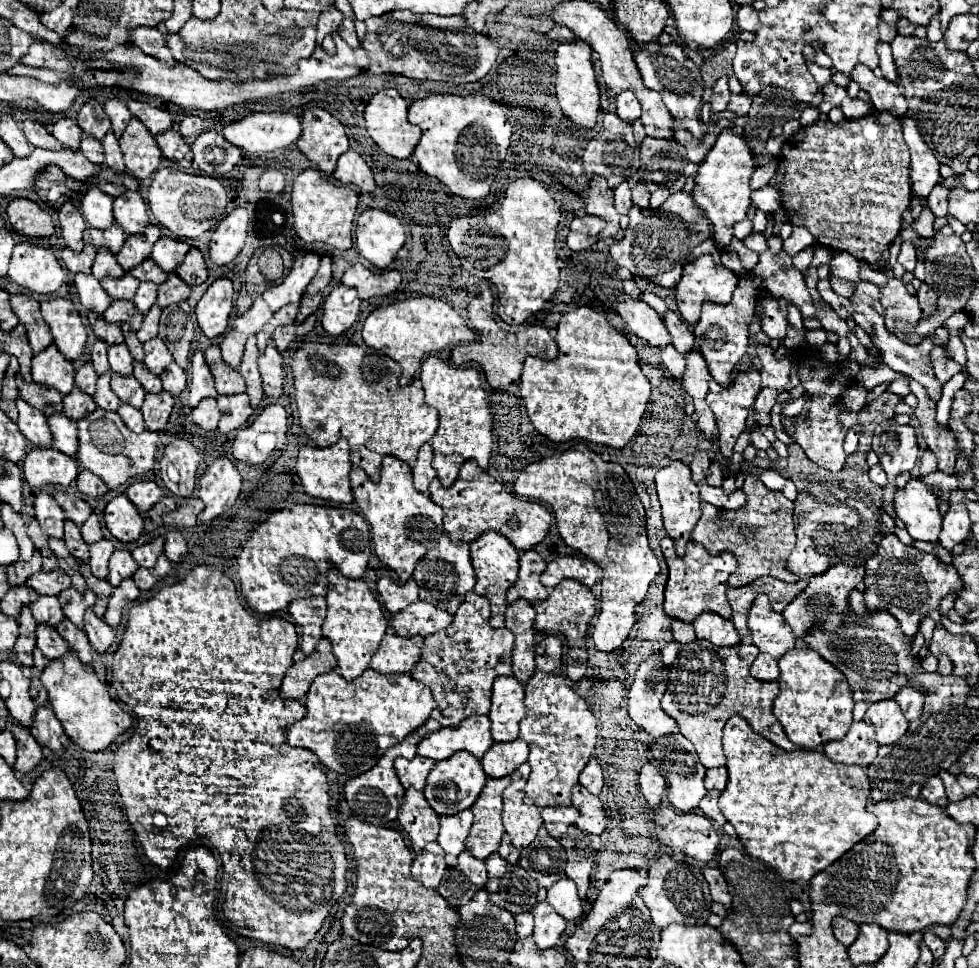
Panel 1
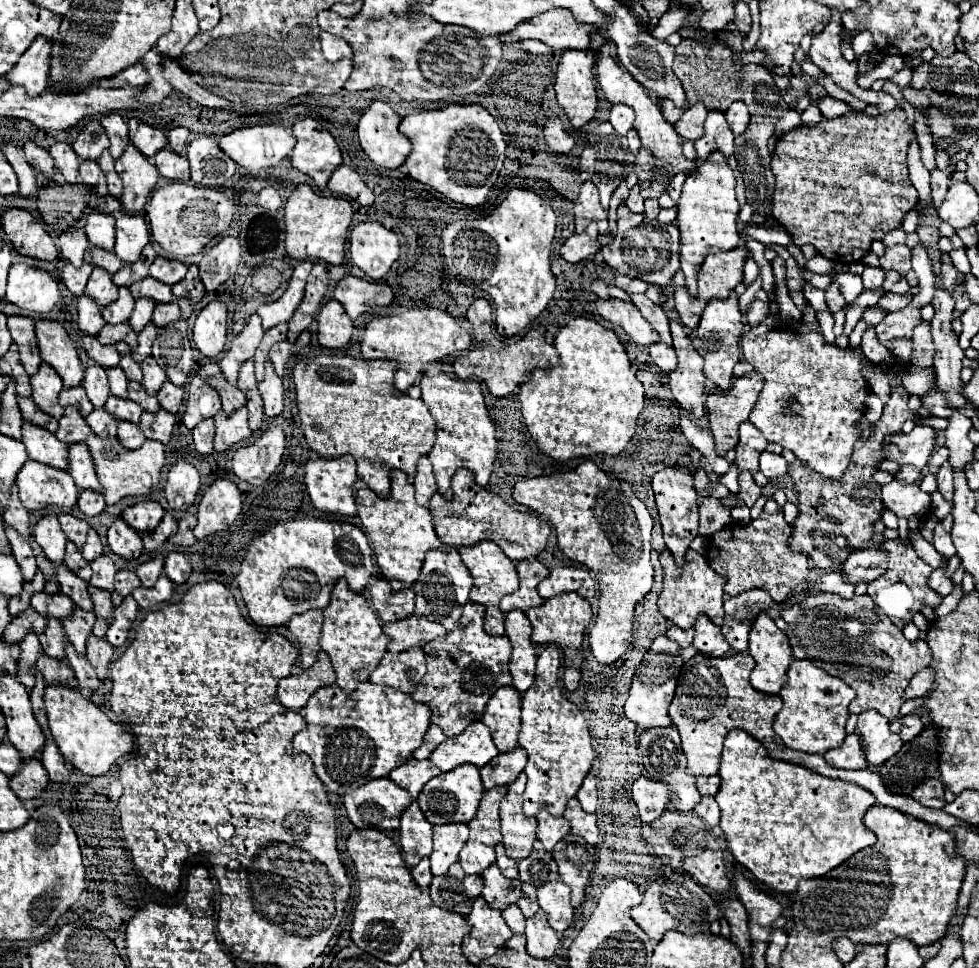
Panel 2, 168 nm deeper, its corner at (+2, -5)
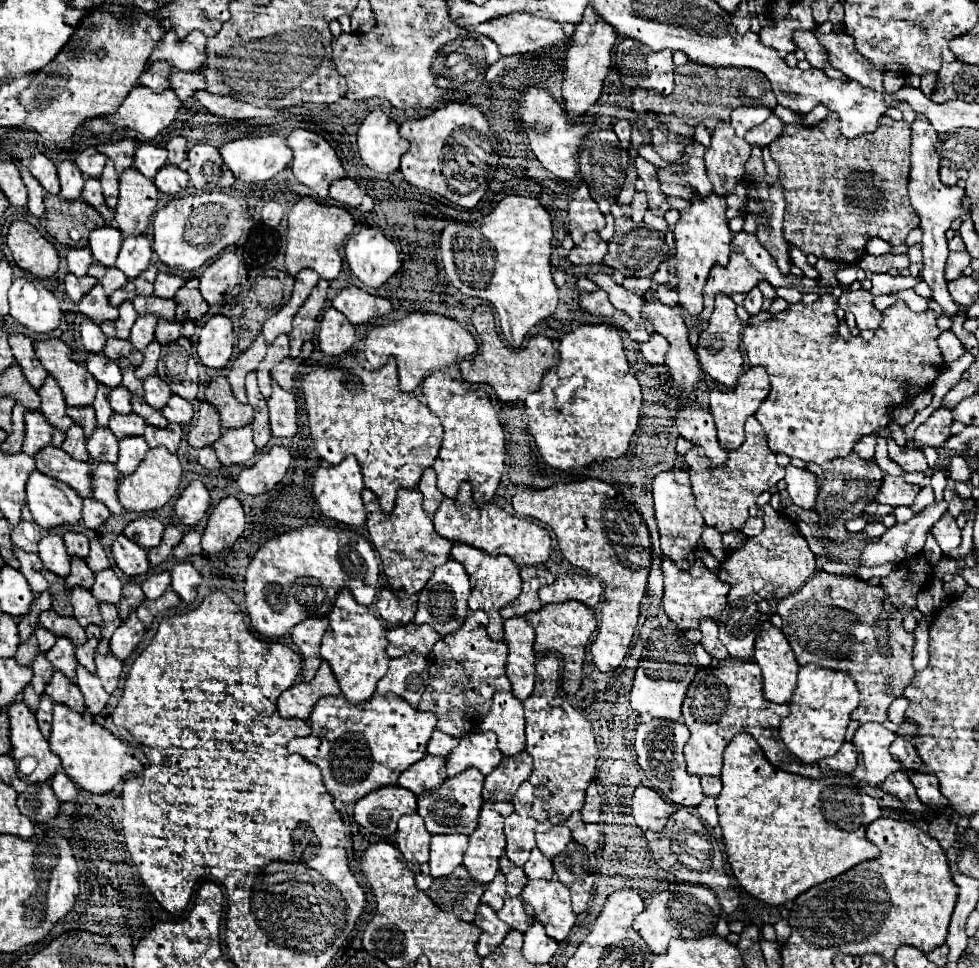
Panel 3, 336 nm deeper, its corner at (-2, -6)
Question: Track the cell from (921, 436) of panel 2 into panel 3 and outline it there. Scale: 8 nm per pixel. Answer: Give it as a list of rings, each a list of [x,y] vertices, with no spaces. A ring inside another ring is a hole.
[[[940,406],[924,424],[920,424],[914,432],[914,438],[922,444],[930,444],[934,448],[940,448],[942,442],[946,442],[950,438],[950,426],[954,422],[952,416],[952,408],[948,406]]]

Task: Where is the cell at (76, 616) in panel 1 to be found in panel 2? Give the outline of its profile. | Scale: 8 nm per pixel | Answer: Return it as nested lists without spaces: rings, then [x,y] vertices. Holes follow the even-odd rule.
[[[74,607],[74,613],[62,621],[66,639],[74,645],[78,653],[86,653],[86,637],[90,635],[94,621],[96,621],[96,615],[80,607]]]

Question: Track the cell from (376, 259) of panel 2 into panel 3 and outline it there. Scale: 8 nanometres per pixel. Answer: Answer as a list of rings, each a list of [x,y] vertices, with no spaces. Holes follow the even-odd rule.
[[[362,228],[344,246],[352,274],[368,288],[380,288],[398,268],[400,258],[392,240],[380,228]]]

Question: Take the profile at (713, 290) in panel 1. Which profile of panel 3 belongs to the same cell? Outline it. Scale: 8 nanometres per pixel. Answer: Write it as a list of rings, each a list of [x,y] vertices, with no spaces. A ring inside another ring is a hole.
[[[740,231],[735,234],[731,244],[731,256],[730,262],[726,268],[712,268],[710,270],[710,276],[708,276],[708,282],[704,286],[704,310],[702,310],[702,316],[704,320],[708,320],[712,316],[712,310],[714,310],[714,296],[724,292],[724,294],[746,294],[750,292],[758,282],[766,280],[770,282],[774,288],[780,288],[780,286],[798,286],[800,292],[818,292],[818,282],[816,280],[810,280],[806,276],[798,278],[794,274],[782,274],[776,266],[776,260],[770,256],[770,252],[758,242],[758,238],[754,234],[748,234],[748,232]]]

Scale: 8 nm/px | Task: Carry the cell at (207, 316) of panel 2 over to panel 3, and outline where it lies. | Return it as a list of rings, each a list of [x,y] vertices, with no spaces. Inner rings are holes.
[[[212,316],[200,330],[198,338],[198,358],[208,368],[224,368],[232,356],[234,330],[226,316]]]

